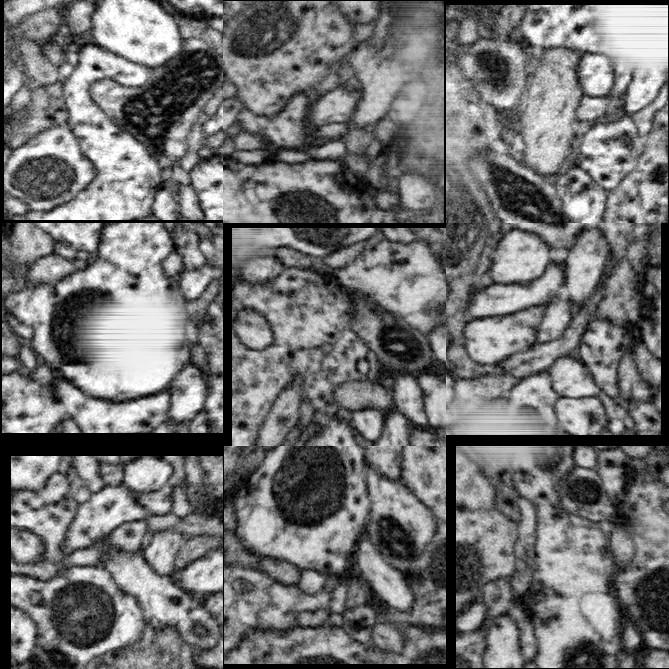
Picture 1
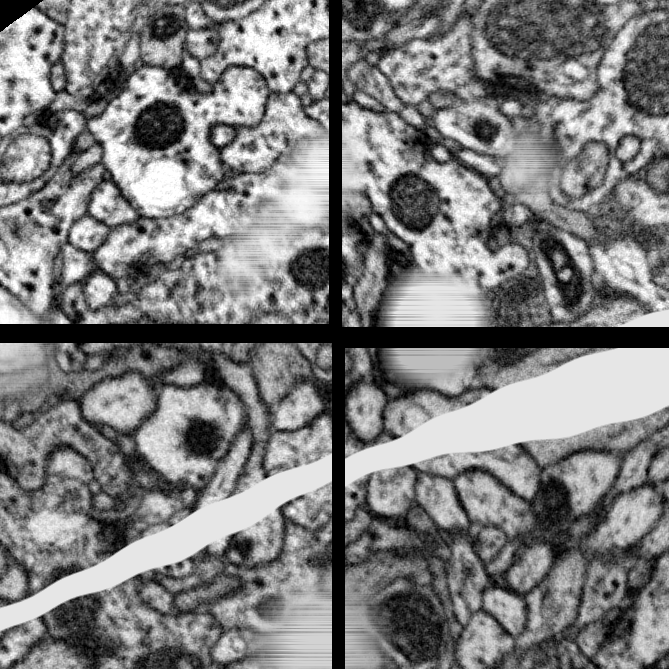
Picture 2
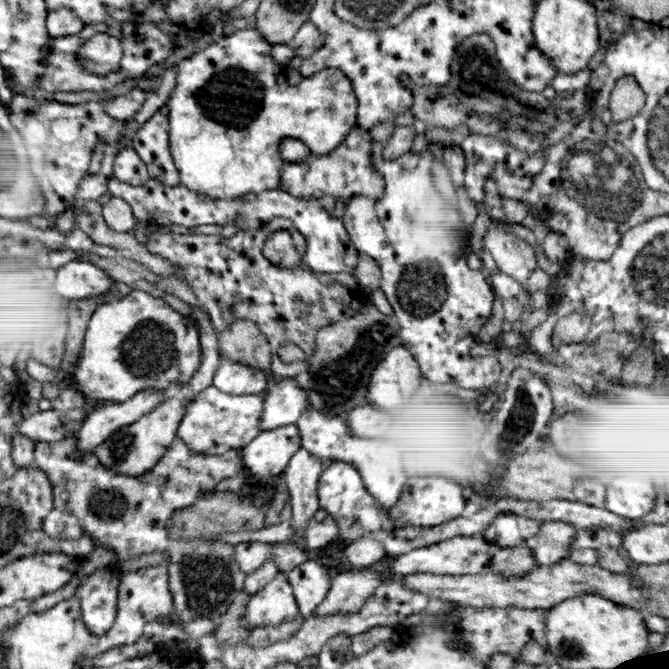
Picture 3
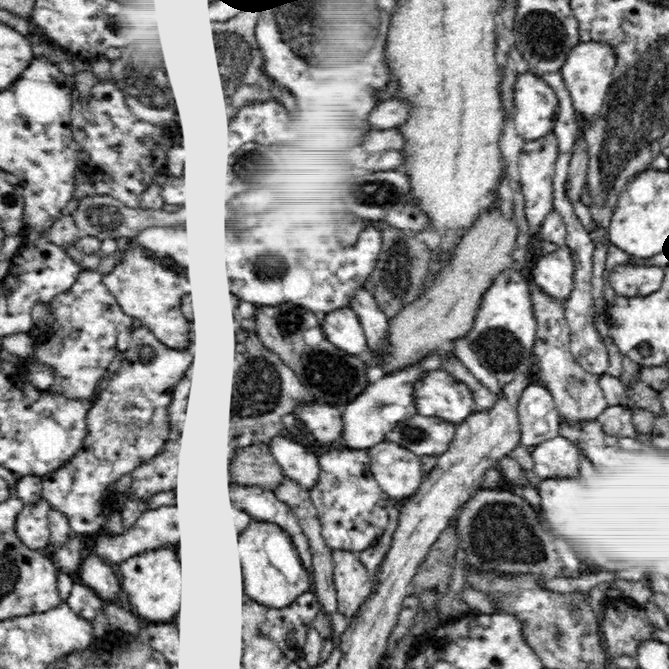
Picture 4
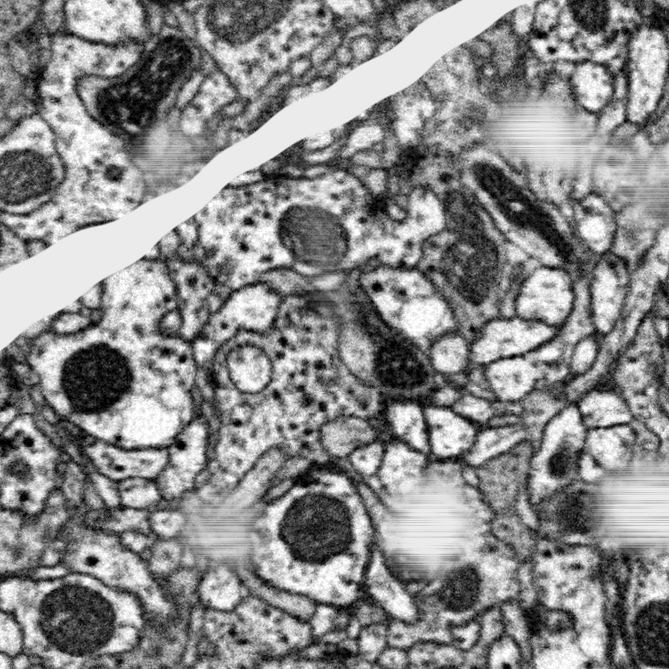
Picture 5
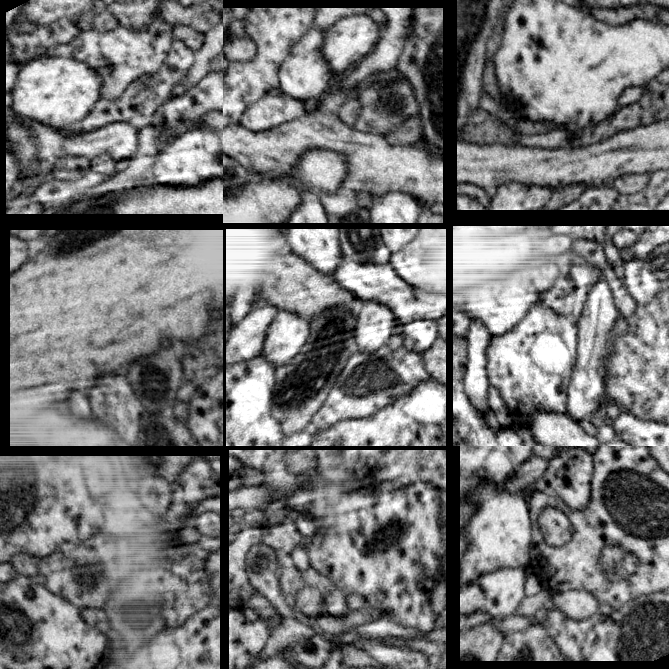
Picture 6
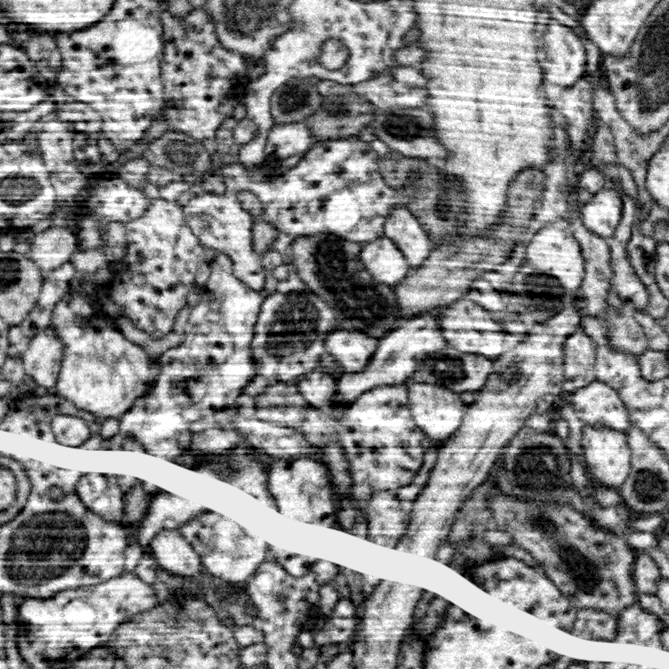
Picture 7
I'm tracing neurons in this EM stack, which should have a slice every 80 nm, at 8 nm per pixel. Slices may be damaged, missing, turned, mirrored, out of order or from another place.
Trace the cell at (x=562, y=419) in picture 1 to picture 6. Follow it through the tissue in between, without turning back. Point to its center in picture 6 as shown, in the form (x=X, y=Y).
(x=349, y=39)

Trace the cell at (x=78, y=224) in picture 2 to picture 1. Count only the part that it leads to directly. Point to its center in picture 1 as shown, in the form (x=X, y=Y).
(x=149, y=474)

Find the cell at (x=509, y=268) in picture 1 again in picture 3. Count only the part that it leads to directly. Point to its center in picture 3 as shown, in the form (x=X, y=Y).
(x=427, y=501)

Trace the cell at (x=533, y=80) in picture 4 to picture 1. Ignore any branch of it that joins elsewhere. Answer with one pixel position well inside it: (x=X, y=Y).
(x=596, y=75)

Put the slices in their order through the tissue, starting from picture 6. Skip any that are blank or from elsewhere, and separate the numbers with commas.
6, 7, 4, 2, 3, 5, 1

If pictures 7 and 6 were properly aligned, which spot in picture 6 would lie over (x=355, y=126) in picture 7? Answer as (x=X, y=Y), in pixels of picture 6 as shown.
(x=169, y=419)

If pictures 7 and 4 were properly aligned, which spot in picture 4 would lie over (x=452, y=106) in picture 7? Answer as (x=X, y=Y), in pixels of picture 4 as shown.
(x=411, y=168)

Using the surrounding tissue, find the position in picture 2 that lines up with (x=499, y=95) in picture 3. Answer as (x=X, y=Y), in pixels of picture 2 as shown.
(x=389, y=16)

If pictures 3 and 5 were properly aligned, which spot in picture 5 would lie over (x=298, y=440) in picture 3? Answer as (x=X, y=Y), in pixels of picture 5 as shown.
(x=442, y=408)

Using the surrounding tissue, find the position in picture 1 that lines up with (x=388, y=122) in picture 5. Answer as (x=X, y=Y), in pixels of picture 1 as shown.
(x=380, y=103)

